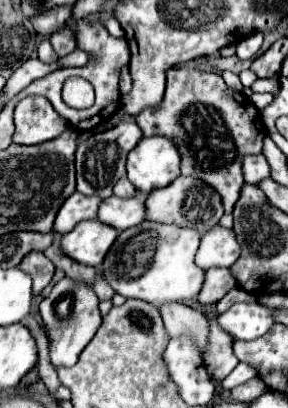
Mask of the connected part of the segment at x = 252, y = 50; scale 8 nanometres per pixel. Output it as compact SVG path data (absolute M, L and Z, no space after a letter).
M253 32L253 34L249 34L247 38L243 38L241 42L239 42L239 46L237 46L237 56L241 58L241 60L252 59L260 46L264 41L264 35L261 32Z

